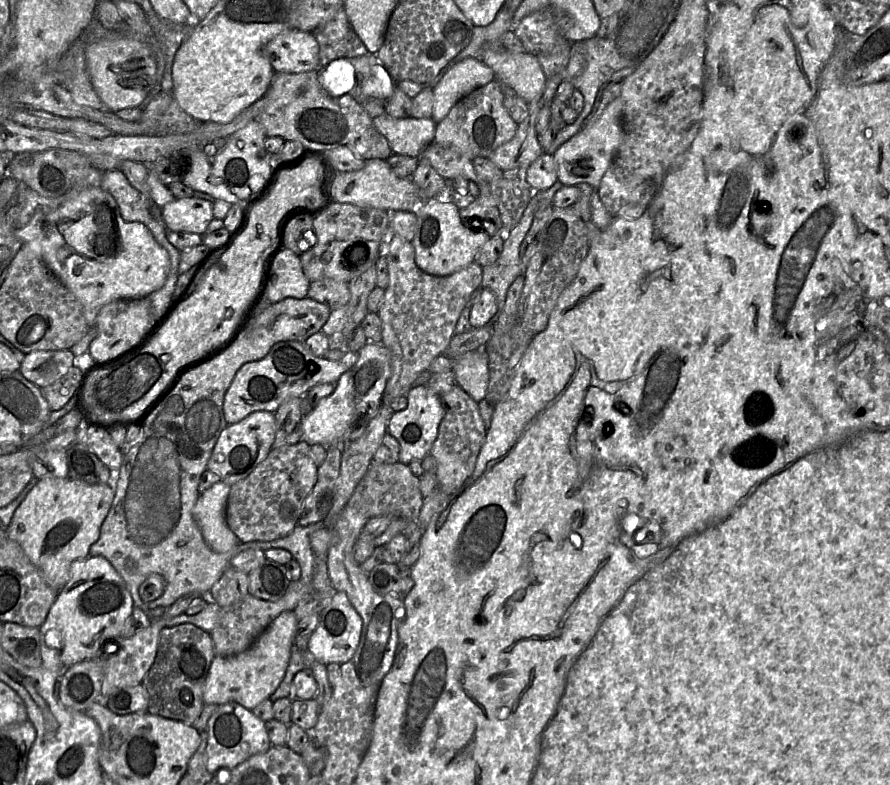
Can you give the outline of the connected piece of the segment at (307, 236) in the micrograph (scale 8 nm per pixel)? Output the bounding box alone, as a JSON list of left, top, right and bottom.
[284,212,322,255]

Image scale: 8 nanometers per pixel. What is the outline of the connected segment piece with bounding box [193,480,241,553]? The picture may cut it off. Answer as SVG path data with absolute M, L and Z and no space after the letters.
M220 480L200 493L193 508L194 520L206 544L218 553L228 552L241 543L225 518L229 491L230 486Z

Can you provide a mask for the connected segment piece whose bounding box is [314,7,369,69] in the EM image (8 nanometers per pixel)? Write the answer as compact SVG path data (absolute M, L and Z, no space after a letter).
M344 7L322 24L314 35L319 44L321 69L326 69L331 63L339 63L343 58L353 58L369 53L351 25Z

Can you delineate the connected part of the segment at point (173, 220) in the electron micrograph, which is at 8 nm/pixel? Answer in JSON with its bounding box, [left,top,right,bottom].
[161,198,214,235]

